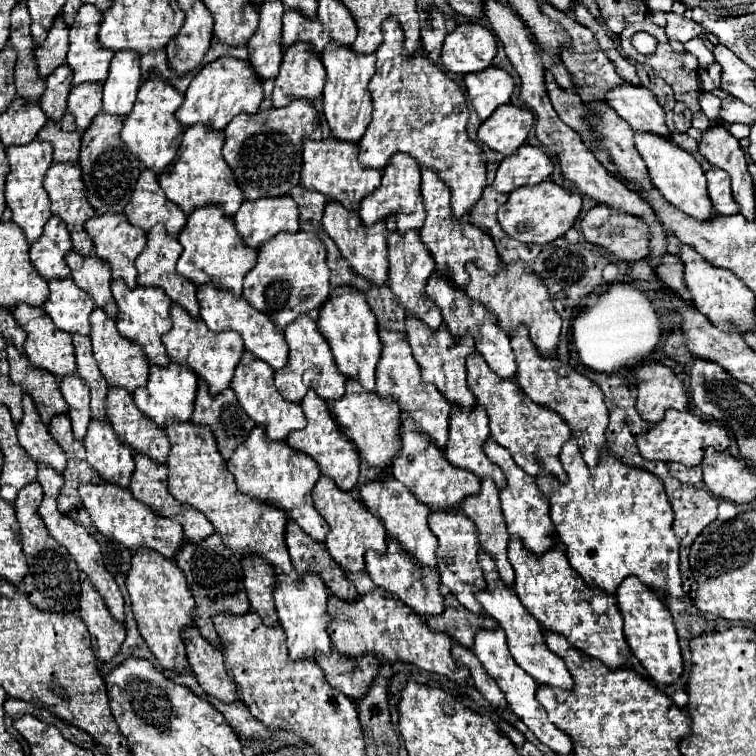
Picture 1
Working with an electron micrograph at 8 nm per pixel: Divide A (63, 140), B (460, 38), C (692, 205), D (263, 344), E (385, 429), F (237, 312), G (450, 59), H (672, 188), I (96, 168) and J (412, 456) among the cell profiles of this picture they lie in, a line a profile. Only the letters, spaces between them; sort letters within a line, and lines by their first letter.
A
B G
C H
D F
E
I
J

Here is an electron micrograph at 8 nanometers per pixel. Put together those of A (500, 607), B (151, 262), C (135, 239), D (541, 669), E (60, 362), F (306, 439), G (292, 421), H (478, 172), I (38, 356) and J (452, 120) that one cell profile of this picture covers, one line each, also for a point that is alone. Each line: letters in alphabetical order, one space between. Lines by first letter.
A D
B
C
E I
F
G
H J

